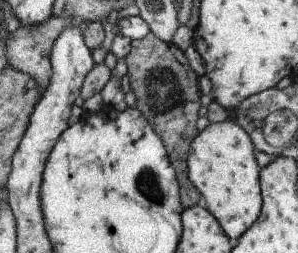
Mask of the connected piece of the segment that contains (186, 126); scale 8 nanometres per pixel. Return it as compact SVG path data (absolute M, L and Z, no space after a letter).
M148 33L141 39L131 40L131 47L125 56L127 72L130 73L130 89L135 96L133 106L136 107L153 126L154 132L162 139L167 152L168 160L175 172L175 179L179 186L179 201L183 209L202 204L201 194L194 188L187 175L187 152L191 140L199 133L196 129L196 119L199 117L196 112L200 108L198 102L200 93L196 87L197 76L190 69L184 53L175 47L171 42L162 43L152 33Z

